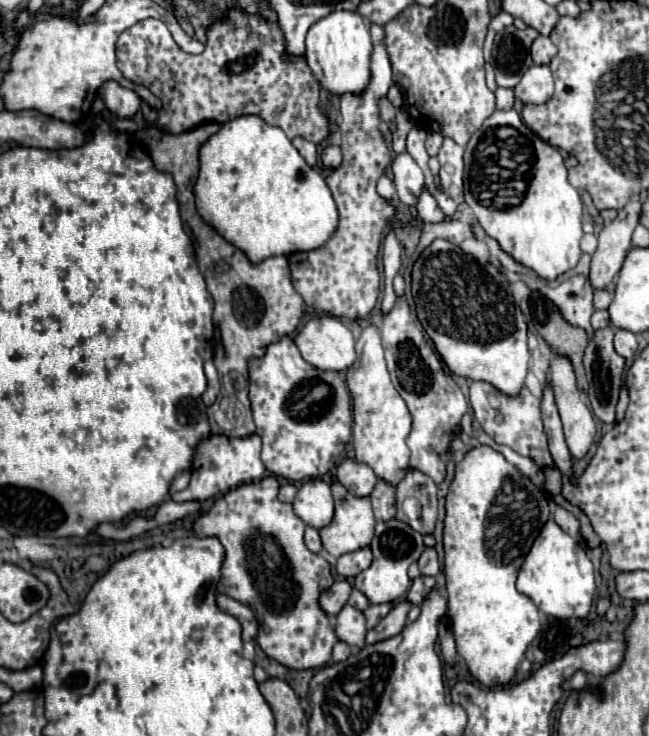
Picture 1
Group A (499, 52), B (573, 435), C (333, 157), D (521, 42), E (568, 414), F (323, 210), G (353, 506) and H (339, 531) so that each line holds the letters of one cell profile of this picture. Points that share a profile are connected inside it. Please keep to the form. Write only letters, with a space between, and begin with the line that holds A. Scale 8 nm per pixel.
A D
B E
C
F
G H

